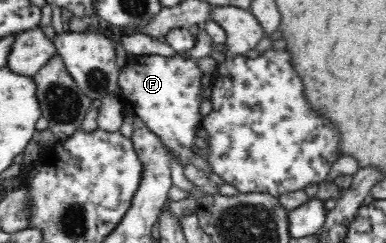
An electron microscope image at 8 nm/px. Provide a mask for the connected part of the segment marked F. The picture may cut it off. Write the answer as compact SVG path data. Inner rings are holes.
M148 54L146 56L129 55L126 65L120 71L120 79L117 82L119 97L132 105L136 117L161 139L163 144L170 147L174 153L178 153L178 159L184 161L184 165L190 164L190 157L194 155L194 139L198 131L192 131L196 125L200 125L200 67L194 61L182 59L182 57L162 57L158 54Z

